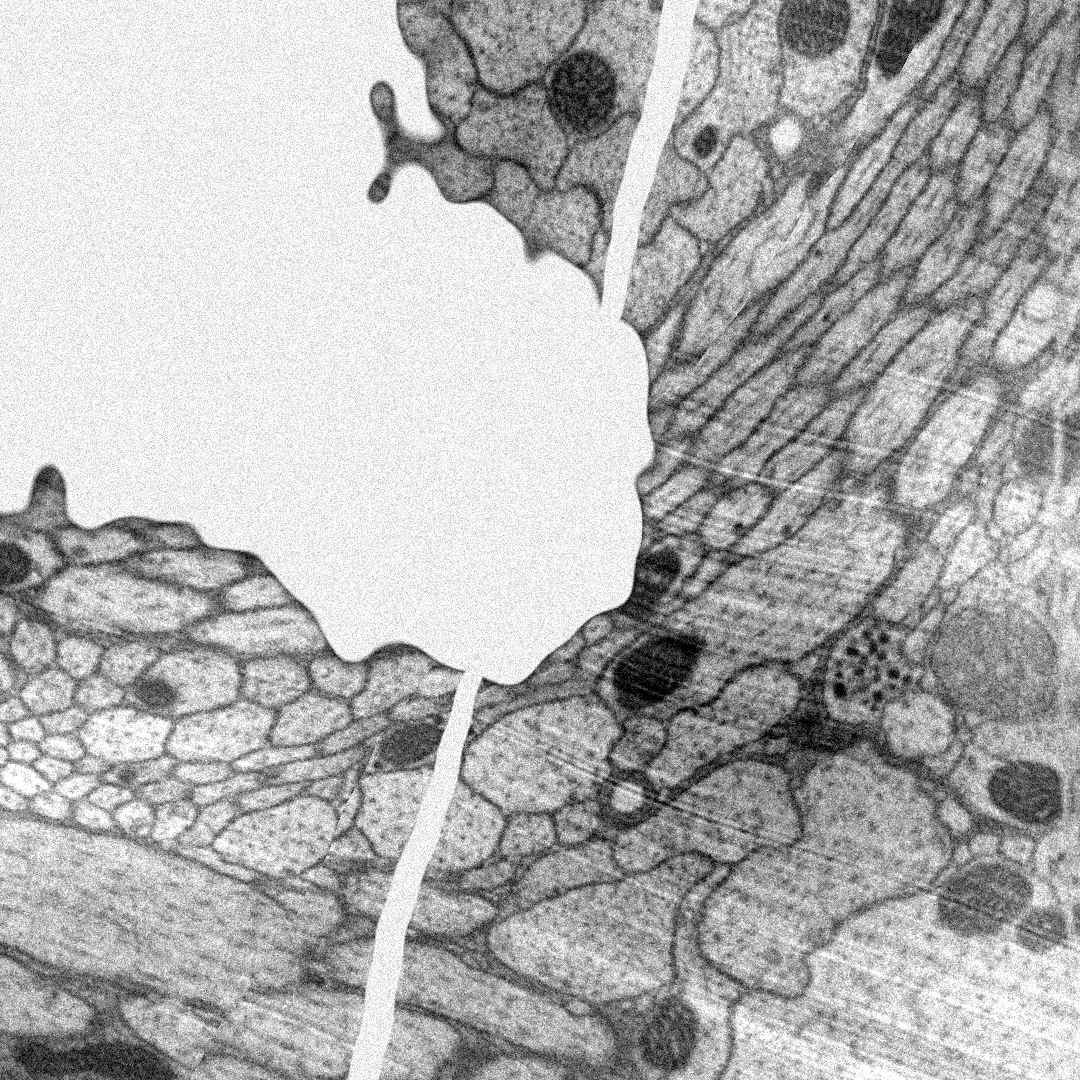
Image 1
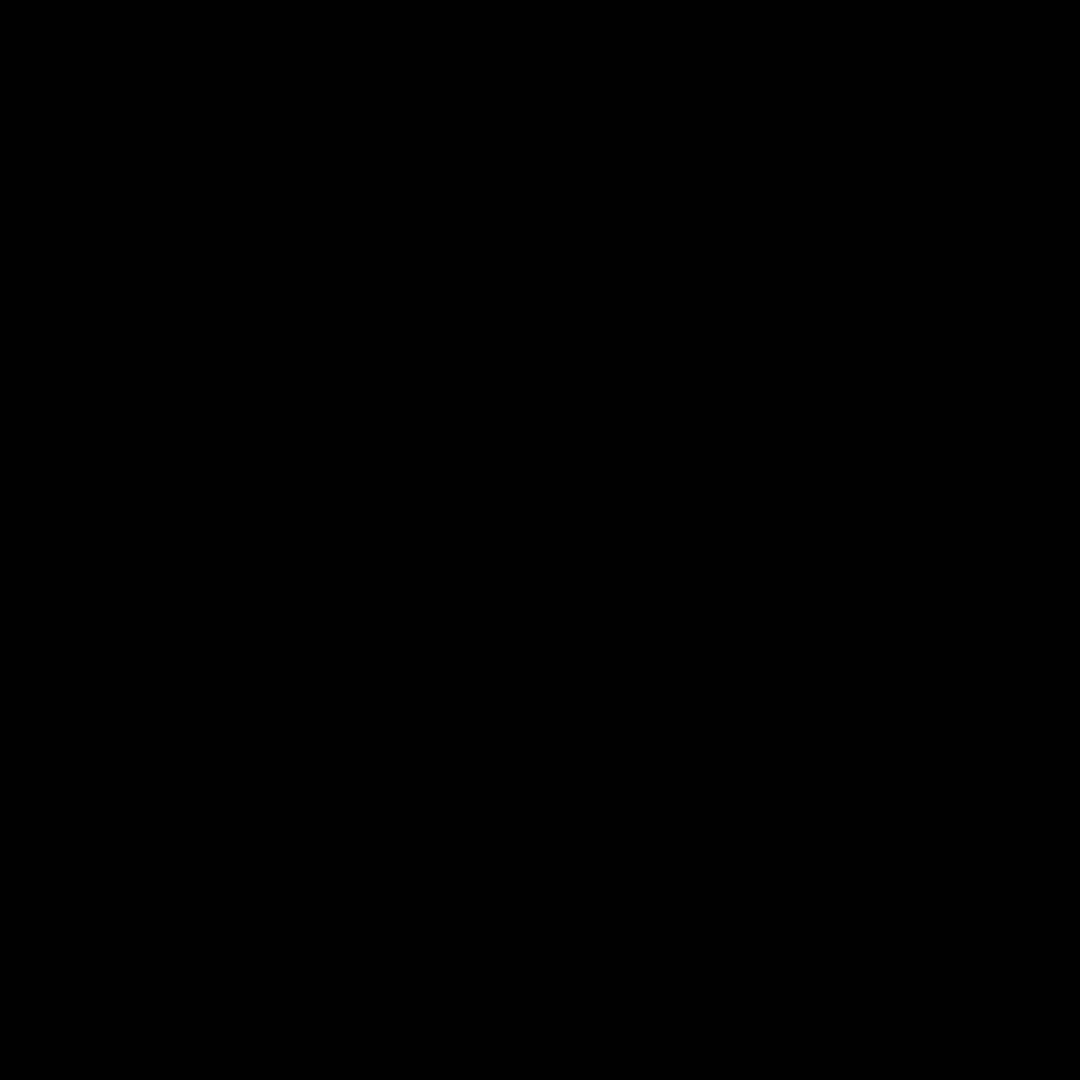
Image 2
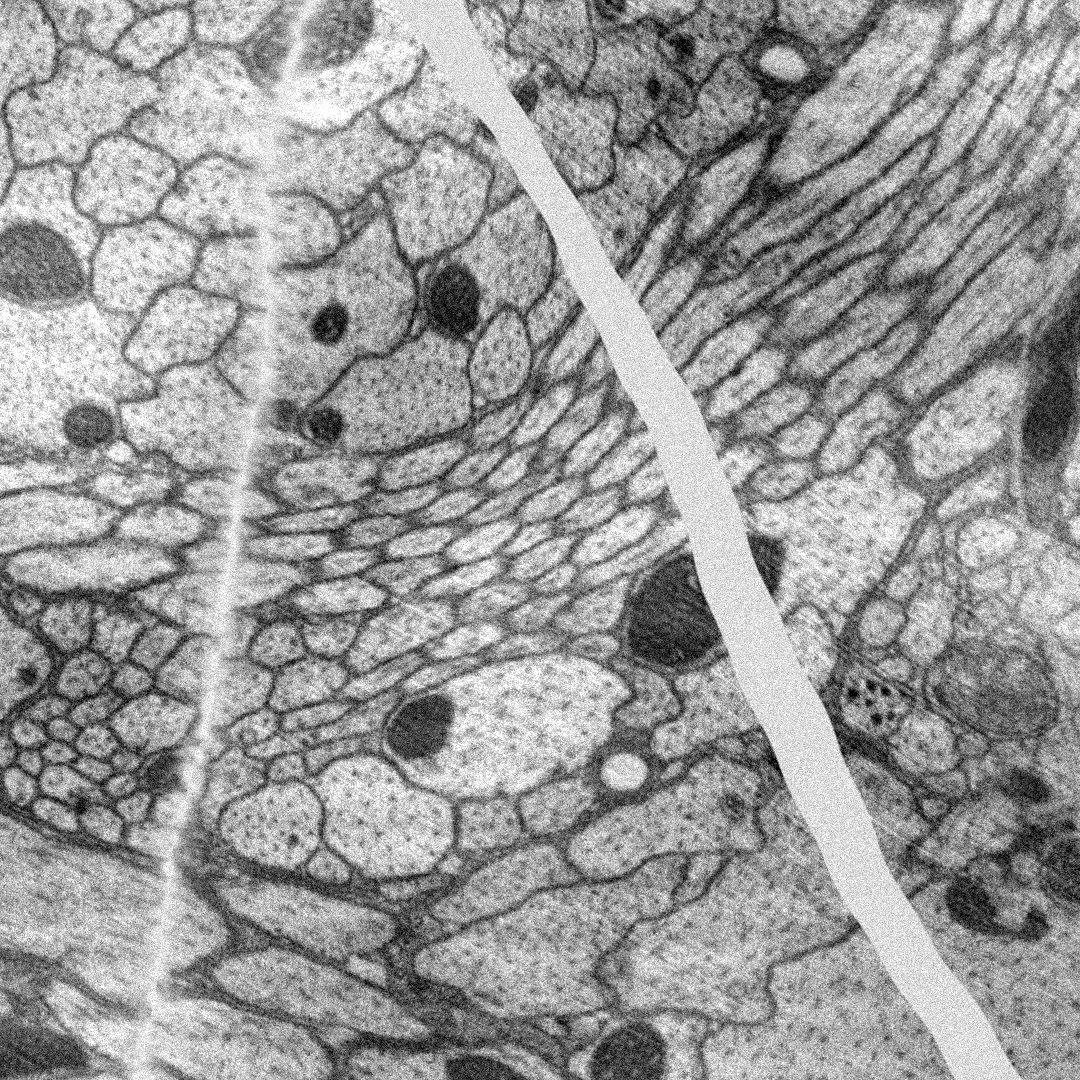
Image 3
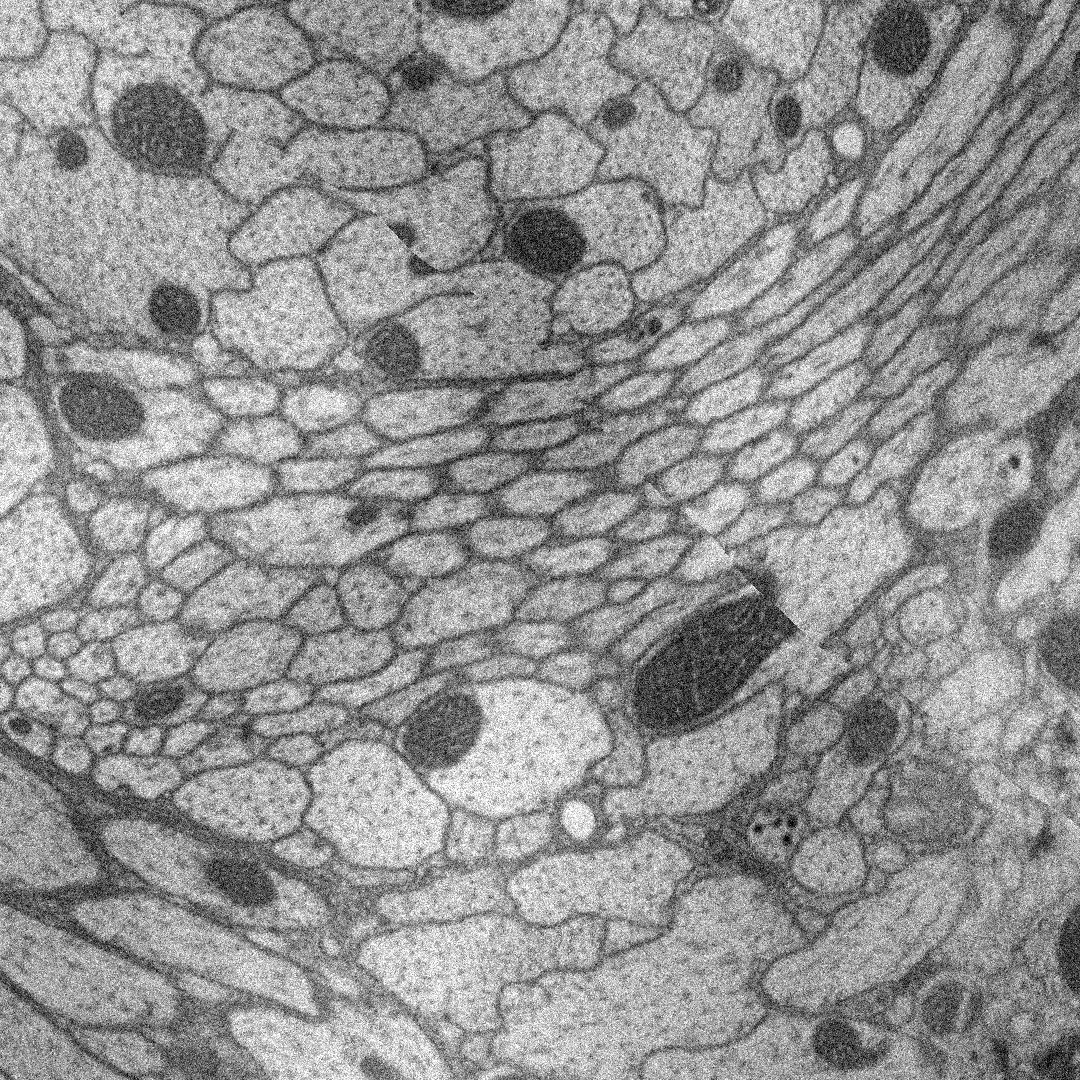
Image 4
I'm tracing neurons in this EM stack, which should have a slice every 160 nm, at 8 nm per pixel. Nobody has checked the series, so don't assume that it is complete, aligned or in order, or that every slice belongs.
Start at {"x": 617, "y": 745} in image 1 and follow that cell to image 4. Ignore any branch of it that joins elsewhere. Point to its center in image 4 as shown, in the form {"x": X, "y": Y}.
{"x": 625, "y": 764}

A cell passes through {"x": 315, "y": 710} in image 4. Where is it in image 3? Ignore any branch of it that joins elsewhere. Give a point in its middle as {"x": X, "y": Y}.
{"x": 298, "y": 742}

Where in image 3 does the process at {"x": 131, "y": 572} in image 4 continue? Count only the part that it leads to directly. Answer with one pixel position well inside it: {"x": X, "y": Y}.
{"x": 84, "y": 674}

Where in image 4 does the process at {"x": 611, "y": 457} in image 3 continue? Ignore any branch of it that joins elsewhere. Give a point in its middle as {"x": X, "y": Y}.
{"x": 728, "y": 436}

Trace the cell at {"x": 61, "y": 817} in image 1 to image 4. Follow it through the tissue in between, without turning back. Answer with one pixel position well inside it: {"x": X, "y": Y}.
{"x": 69, "y": 754}

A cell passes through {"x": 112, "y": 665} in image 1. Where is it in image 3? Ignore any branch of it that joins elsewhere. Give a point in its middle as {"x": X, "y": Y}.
{"x": 153, "y": 647}

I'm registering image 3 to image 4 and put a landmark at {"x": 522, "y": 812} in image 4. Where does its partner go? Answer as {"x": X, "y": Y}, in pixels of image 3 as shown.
{"x": 558, "y": 772}

